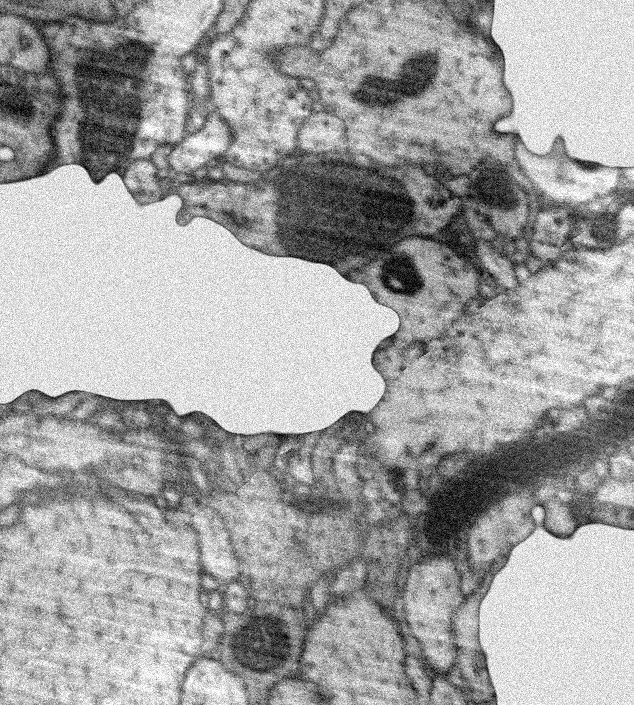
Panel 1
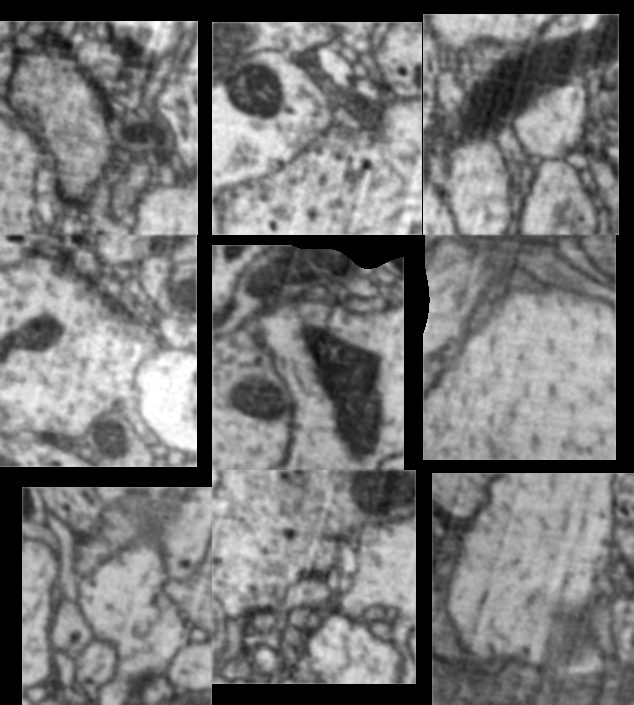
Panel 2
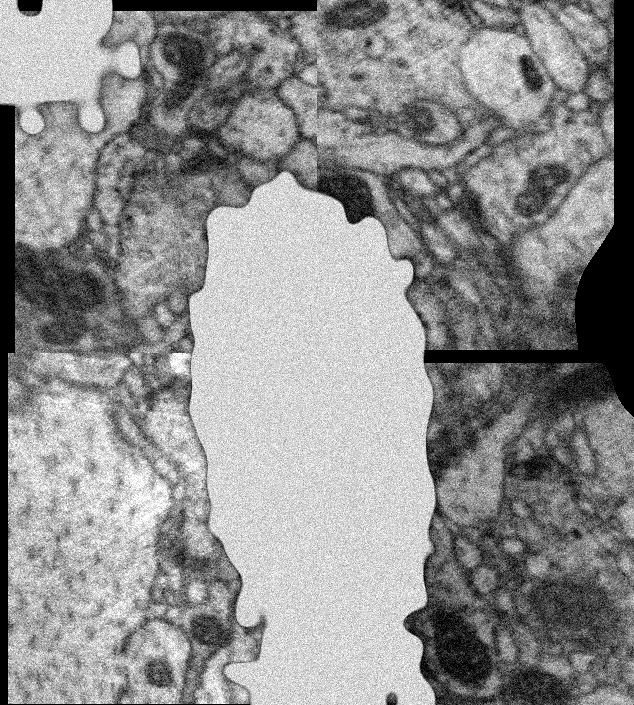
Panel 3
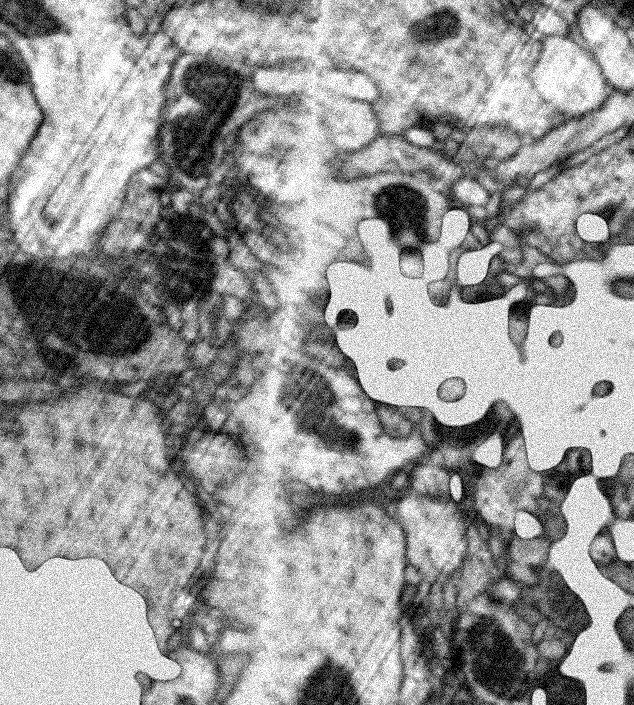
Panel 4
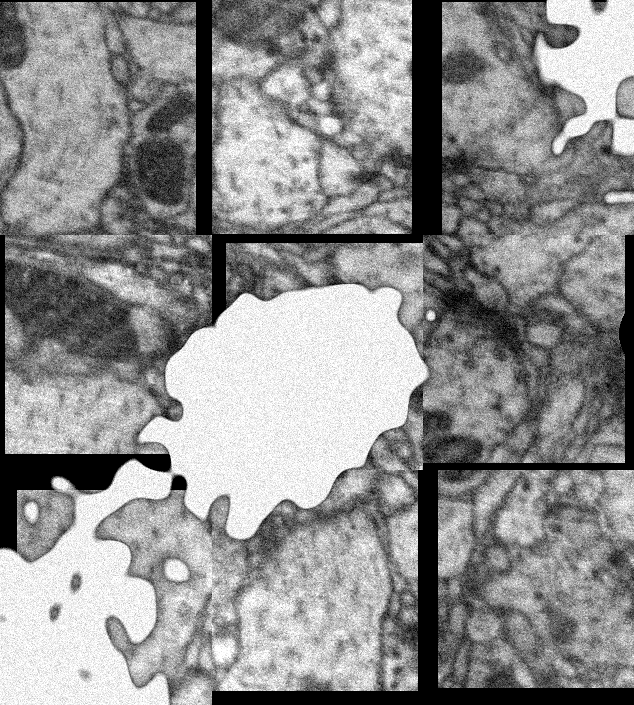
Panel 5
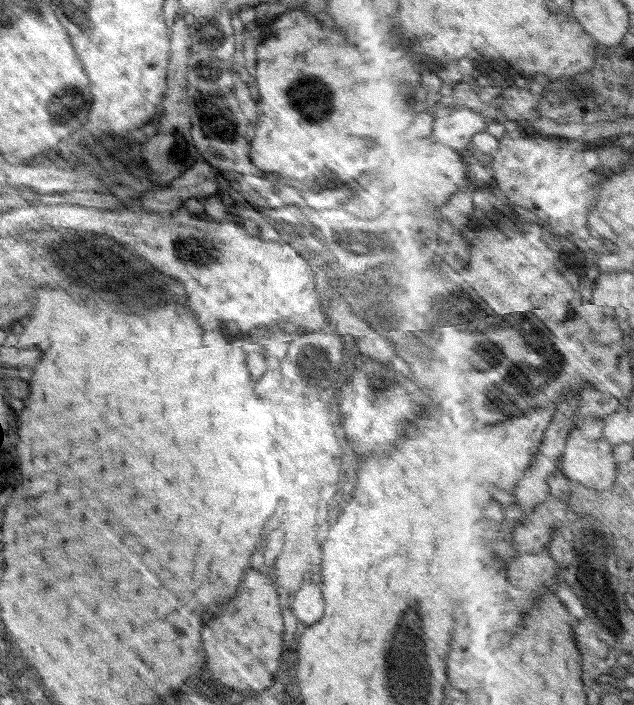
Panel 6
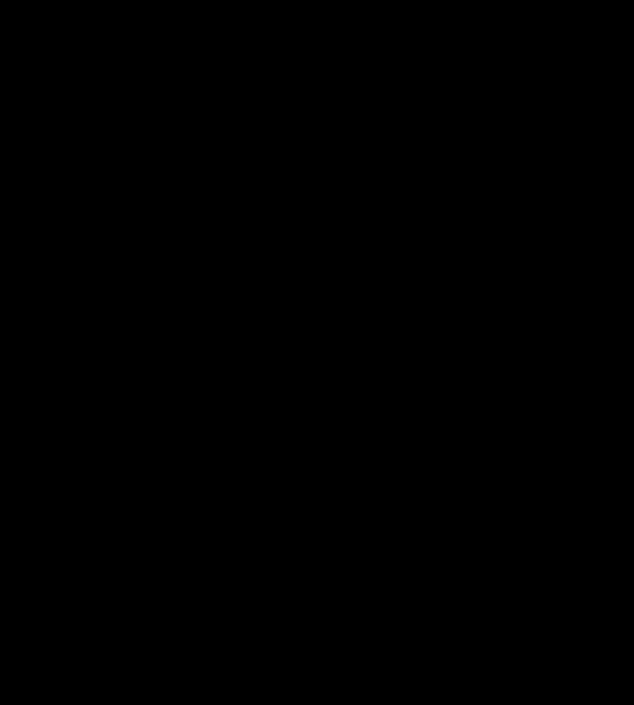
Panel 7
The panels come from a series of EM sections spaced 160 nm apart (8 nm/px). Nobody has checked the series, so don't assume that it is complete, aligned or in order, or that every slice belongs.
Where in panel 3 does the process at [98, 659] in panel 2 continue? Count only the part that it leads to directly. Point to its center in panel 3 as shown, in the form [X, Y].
[227, 70]

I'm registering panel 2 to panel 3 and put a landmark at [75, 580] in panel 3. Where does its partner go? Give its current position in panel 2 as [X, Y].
[581, 430]

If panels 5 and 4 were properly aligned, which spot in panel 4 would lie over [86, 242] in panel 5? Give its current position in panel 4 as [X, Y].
[86, 237]

